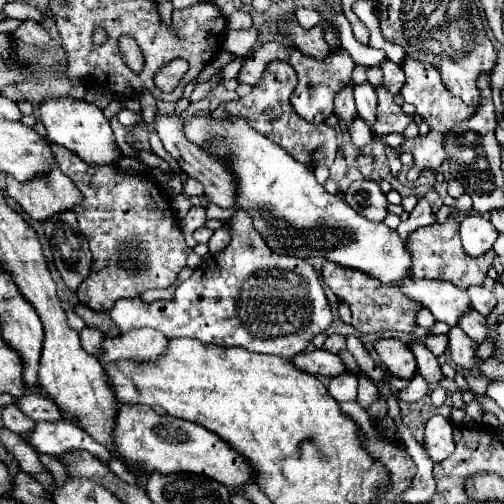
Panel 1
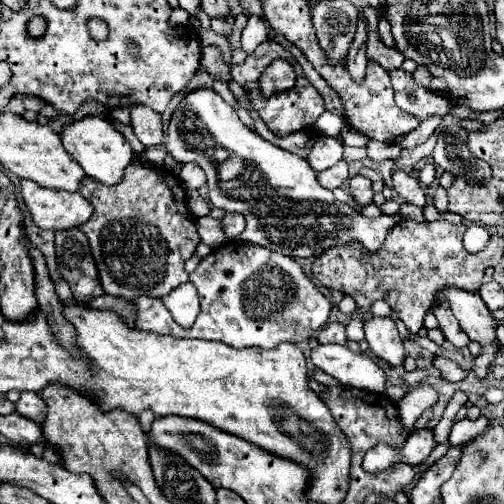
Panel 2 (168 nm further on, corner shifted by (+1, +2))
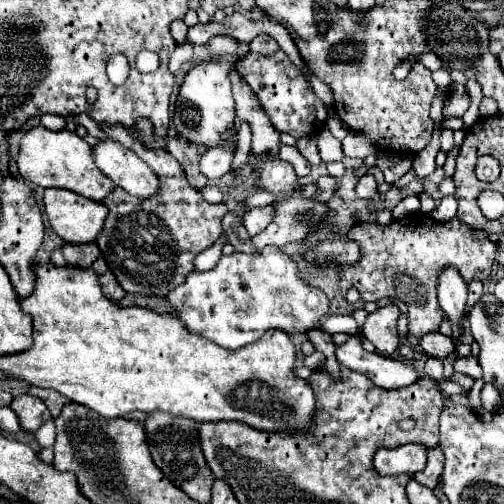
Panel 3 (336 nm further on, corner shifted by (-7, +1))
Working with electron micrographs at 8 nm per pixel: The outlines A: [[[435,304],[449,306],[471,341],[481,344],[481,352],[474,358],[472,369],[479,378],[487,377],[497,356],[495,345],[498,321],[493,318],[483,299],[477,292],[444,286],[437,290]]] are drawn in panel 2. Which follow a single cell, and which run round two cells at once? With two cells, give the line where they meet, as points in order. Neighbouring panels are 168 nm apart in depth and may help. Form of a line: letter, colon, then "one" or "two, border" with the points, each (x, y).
A: one

